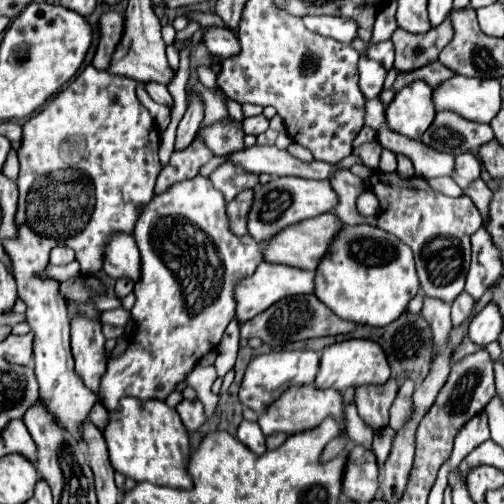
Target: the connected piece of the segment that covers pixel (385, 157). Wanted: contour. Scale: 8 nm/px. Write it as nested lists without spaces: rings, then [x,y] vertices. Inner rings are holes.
[[[382,150],[382,156],[380,156],[380,170],[382,172],[394,172],[396,170],[396,154],[392,154],[390,150]]]

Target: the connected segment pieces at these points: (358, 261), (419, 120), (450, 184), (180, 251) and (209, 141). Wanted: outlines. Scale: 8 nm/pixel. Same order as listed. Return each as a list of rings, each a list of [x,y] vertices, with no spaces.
[[[344,226],[332,242],[328,254],[316,270],[314,294],[344,320],[382,328],[402,312],[418,294],[420,284],[414,268],[412,252],[396,236],[372,226]]]
[[[422,80],[404,86],[386,106],[388,128],[410,140],[418,140],[428,130],[436,114],[430,98],[432,88]]]
[[[434,178],[434,180],[426,180],[434,190],[438,192],[444,192],[444,194],[450,194],[450,196],[460,196],[462,190],[456,186],[456,182],[452,178]]]
[[[196,176],[172,184],[166,192],[156,194],[150,204],[140,206],[134,226],[134,240],[140,248],[140,278],[134,286],[136,304],[130,310],[136,322],[136,332],[128,344],[128,350],[120,358],[110,358],[108,370],[100,382],[100,402],[114,410],[122,396],[136,396],[140,400],[166,400],[178,382],[196,366],[196,362],[210,350],[214,350],[228,326],[236,316],[234,288],[246,276],[252,276],[262,262],[260,246],[252,236],[234,236],[230,222],[226,220],[224,196],[212,186],[208,178]]]
[[[226,118],[218,120],[214,126],[202,126],[198,130],[198,140],[202,140],[216,156],[230,154],[234,150],[240,150],[244,146],[244,132],[240,122]]]

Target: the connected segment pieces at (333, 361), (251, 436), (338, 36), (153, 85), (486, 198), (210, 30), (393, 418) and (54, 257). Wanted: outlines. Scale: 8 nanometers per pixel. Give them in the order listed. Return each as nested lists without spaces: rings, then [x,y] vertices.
[[[344,340],[340,344],[332,344],[322,352],[320,358],[320,372],[316,376],[314,386],[320,390],[334,388],[342,392],[344,388],[356,388],[356,386],[382,386],[390,378],[390,366],[386,364],[386,354],[382,348],[370,340]]]
[[[242,422],[240,424],[240,428],[238,428],[238,440],[244,444],[244,446],[248,446],[256,456],[260,456],[260,454],[264,454],[266,452],[266,438],[264,438],[264,434],[262,434],[262,430],[260,430],[260,426],[256,424],[256,422]]]
[[[304,16],[302,18],[306,28],[320,34],[328,36],[334,40],[340,40],[344,44],[350,44],[356,38],[356,22],[348,18],[338,18],[338,16]]]
[[[144,82],[144,90],[150,94],[150,98],[152,98],[154,102],[172,108],[172,96],[168,94],[168,90],[166,90],[164,84],[158,84],[158,82]]]
[[[476,180],[476,182],[472,182],[472,186],[466,190],[466,194],[468,194],[468,196],[476,202],[476,206],[480,208],[482,218],[484,218],[484,226],[486,226],[486,222],[488,222],[488,204],[490,204],[490,196],[492,196],[490,188],[488,188],[482,180]]]
[[[208,26],[202,36],[202,44],[220,58],[228,58],[238,52],[238,38],[220,26]]]
[[[406,380],[400,386],[400,392],[390,408],[390,426],[394,432],[400,432],[406,426],[406,418],[410,418],[414,414],[414,402],[412,402],[412,394],[414,394],[414,382]]]
[[[56,246],[50,254],[50,264],[68,264],[74,260],[74,252],[66,246]]]

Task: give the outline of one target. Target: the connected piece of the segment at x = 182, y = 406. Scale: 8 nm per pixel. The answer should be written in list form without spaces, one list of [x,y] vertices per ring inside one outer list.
[[[182,400],[178,406],[176,406],[176,412],[180,414],[182,418],[182,424],[186,426],[188,432],[194,432],[196,428],[202,426],[204,422],[204,406],[200,400]]]

